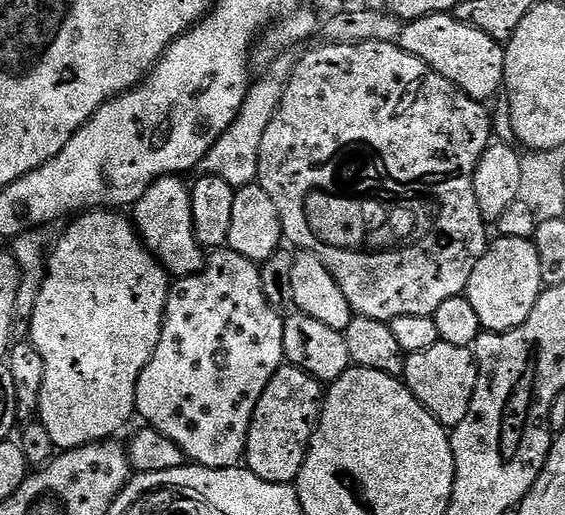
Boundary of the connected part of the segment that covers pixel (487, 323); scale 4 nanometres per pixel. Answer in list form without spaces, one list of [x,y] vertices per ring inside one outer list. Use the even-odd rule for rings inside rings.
[[[495,237],[487,245],[482,259],[472,268],[464,297],[476,308],[483,331],[506,334],[523,326],[532,316],[544,289],[541,258],[533,241],[528,238]]]

